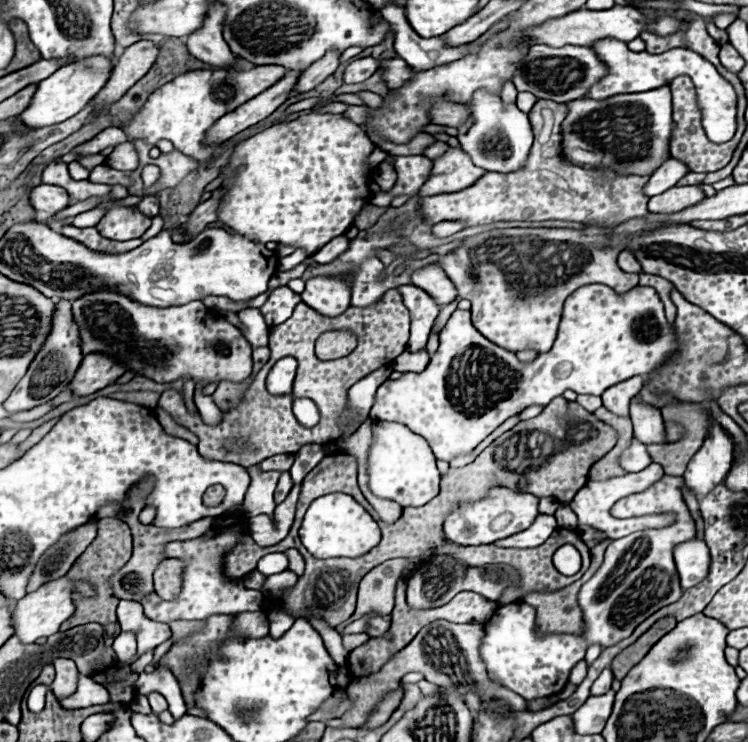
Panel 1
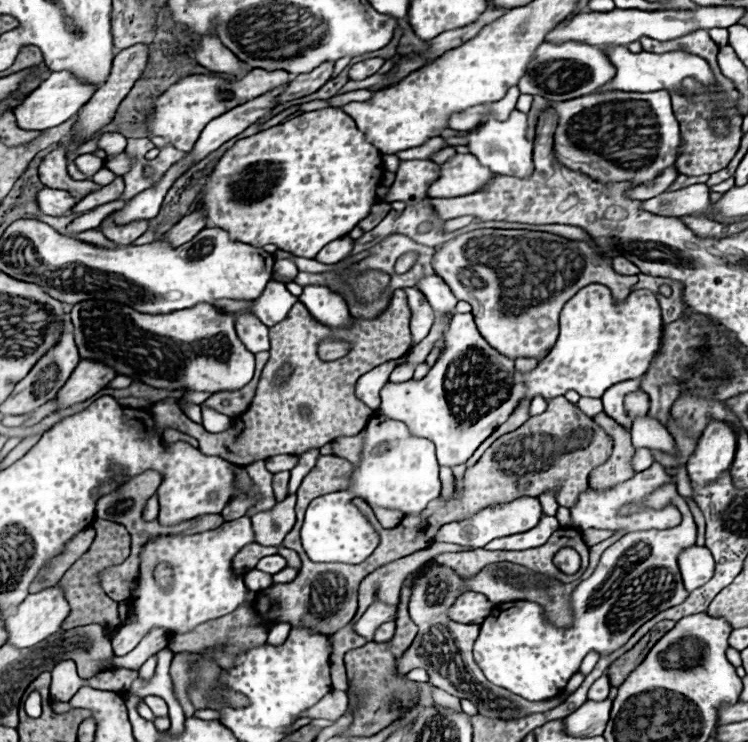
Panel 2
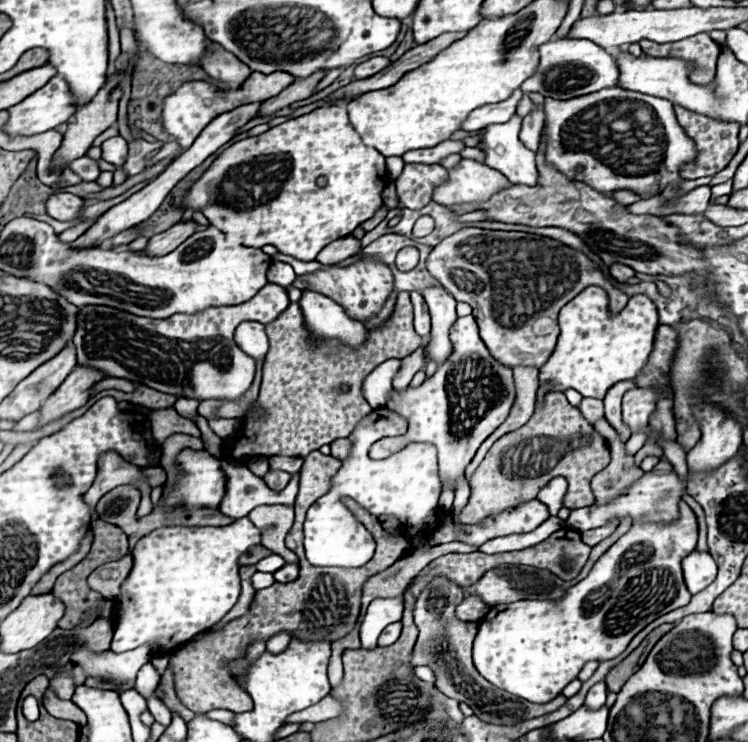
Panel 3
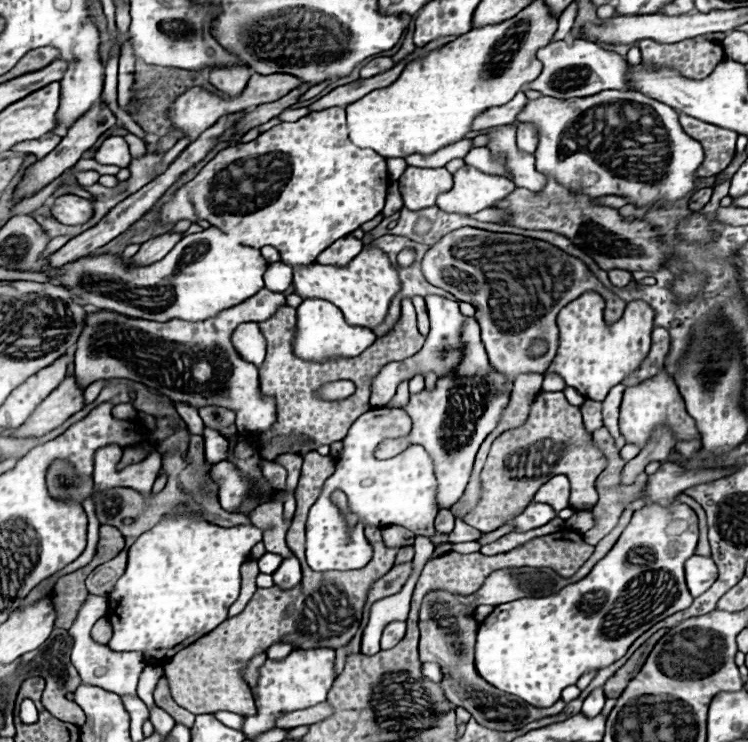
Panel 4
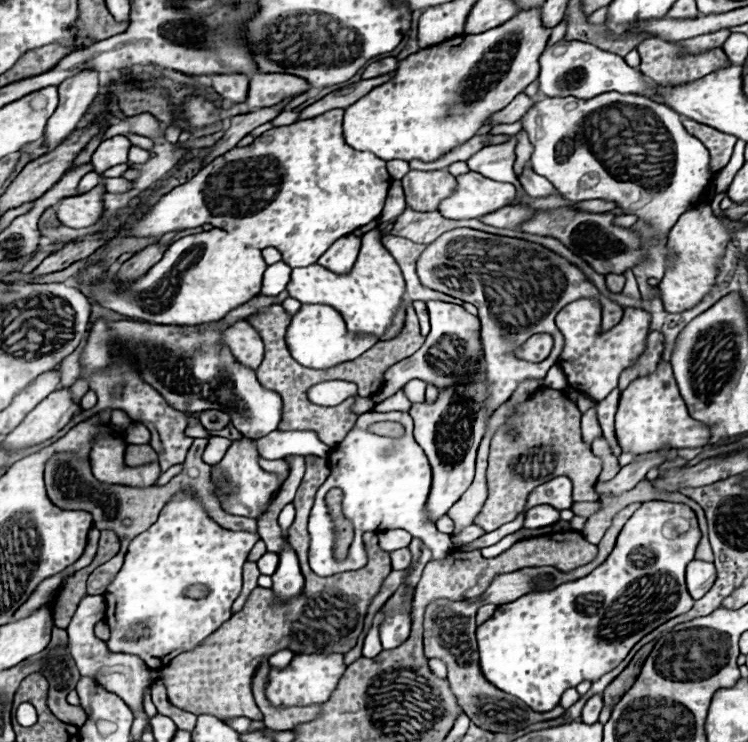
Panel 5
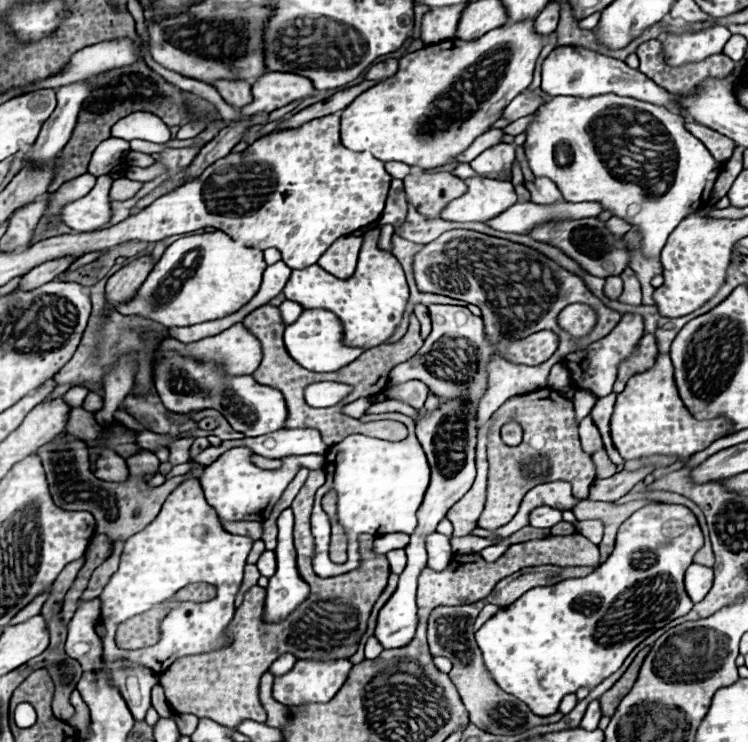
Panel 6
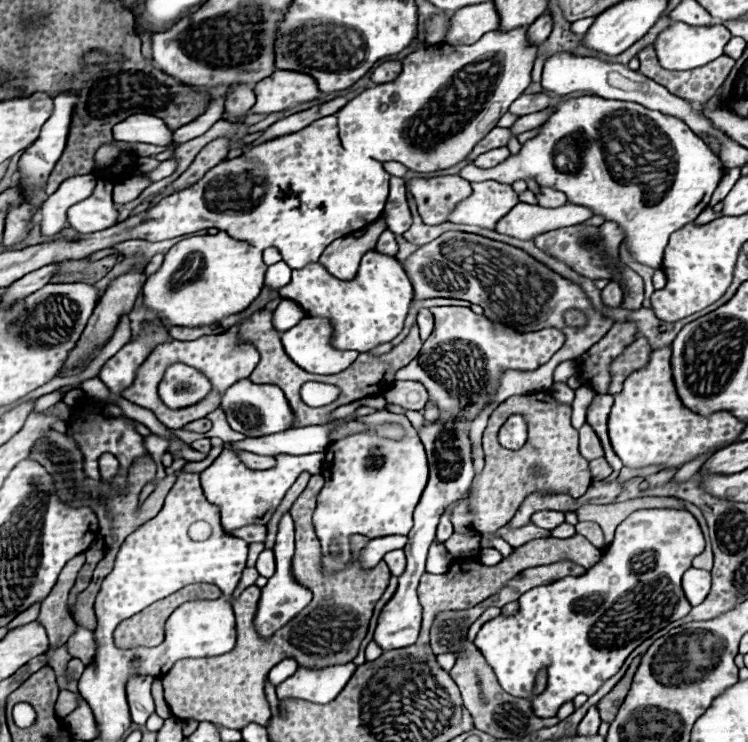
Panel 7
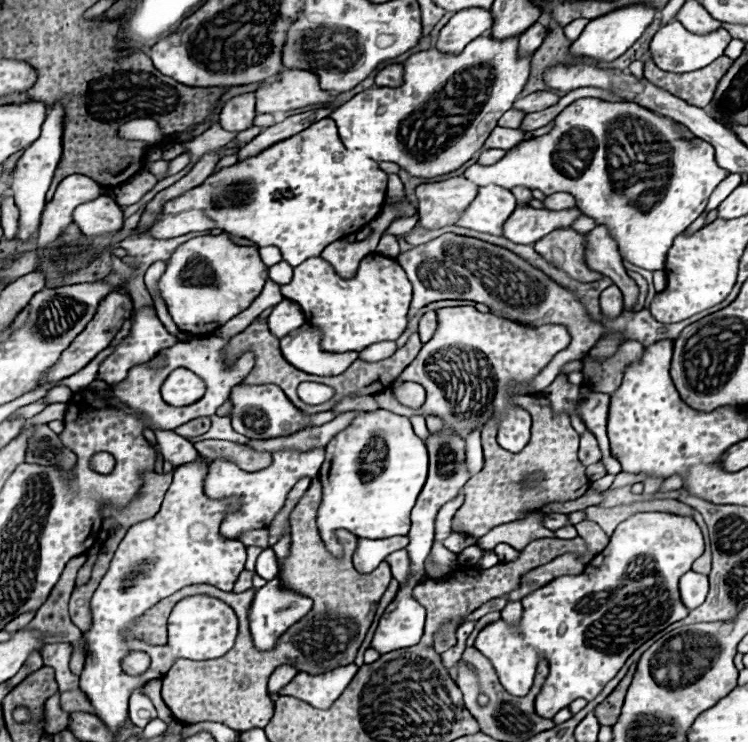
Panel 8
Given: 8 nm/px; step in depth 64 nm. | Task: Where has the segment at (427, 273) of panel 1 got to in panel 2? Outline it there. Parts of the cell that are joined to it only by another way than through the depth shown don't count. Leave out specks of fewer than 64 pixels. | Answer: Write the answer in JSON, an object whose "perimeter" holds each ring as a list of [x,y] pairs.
{"perimeter":[[[430,274],[430,276],[420,278],[416,288],[426,294],[426,298],[432,304],[436,316],[440,316],[440,314],[450,314],[452,316],[454,314],[454,308],[456,308],[458,300],[452,294],[450,286],[438,274]]]}

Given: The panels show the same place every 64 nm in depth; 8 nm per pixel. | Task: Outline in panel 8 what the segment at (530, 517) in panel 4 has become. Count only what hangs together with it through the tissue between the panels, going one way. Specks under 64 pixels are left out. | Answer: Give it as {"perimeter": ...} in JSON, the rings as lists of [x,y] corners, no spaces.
{"perimeter":[[[550,512],[550,514],[544,514],[542,524],[544,524],[544,528],[548,528],[548,530],[558,530],[558,528],[562,528],[562,526],[568,524],[568,516],[566,516],[566,514]]]}

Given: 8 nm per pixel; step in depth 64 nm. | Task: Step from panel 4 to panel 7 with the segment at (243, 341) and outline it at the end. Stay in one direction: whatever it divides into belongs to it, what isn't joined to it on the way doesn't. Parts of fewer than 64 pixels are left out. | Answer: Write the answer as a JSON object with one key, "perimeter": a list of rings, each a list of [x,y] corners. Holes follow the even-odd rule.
{"perimeter":[[[232,326],[228,328],[226,332],[222,334],[216,334],[216,336],[202,336],[198,340],[192,340],[192,342],[180,342],[180,340],[172,340],[172,342],[164,342],[160,344],[148,358],[146,362],[138,368],[136,372],[136,380],[134,384],[124,390],[124,398],[138,404],[138,406],[144,406],[144,408],[150,408],[156,418],[168,426],[168,428],[182,428],[186,426],[188,422],[194,422],[198,418],[206,418],[208,412],[216,410],[218,408],[218,402],[220,402],[220,392],[224,392],[228,386],[234,384],[234,380],[242,380],[242,378],[248,378],[252,374],[252,370],[258,366],[258,360],[260,360],[260,354],[256,350],[254,344],[250,342],[242,342],[238,338],[238,332],[240,328],[238,326]],[[174,362],[184,362],[188,366],[194,366],[194,368],[200,368],[214,384],[214,390],[212,390],[212,396],[208,396],[208,400],[204,400],[204,404],[196,404],[192,408],[182,408],[182,410],[170,410],[170,408],[164,408],[164,404],[160,404],[160,398],[158,398],[158,384],[164,376],[164,368],[168,368],[168,364],[174,364]]]}

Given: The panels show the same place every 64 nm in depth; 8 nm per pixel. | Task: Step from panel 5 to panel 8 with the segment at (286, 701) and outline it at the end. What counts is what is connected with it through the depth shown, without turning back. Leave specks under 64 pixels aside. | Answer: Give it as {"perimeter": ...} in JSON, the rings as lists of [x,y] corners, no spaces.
{"perimeter":[[[356,664],[338,666],[322,674],[298,672],[282,690],[280,696],[296,696],[316,708],[330,708],[334,700],[344,692],[354,674],[358,672]]]}

